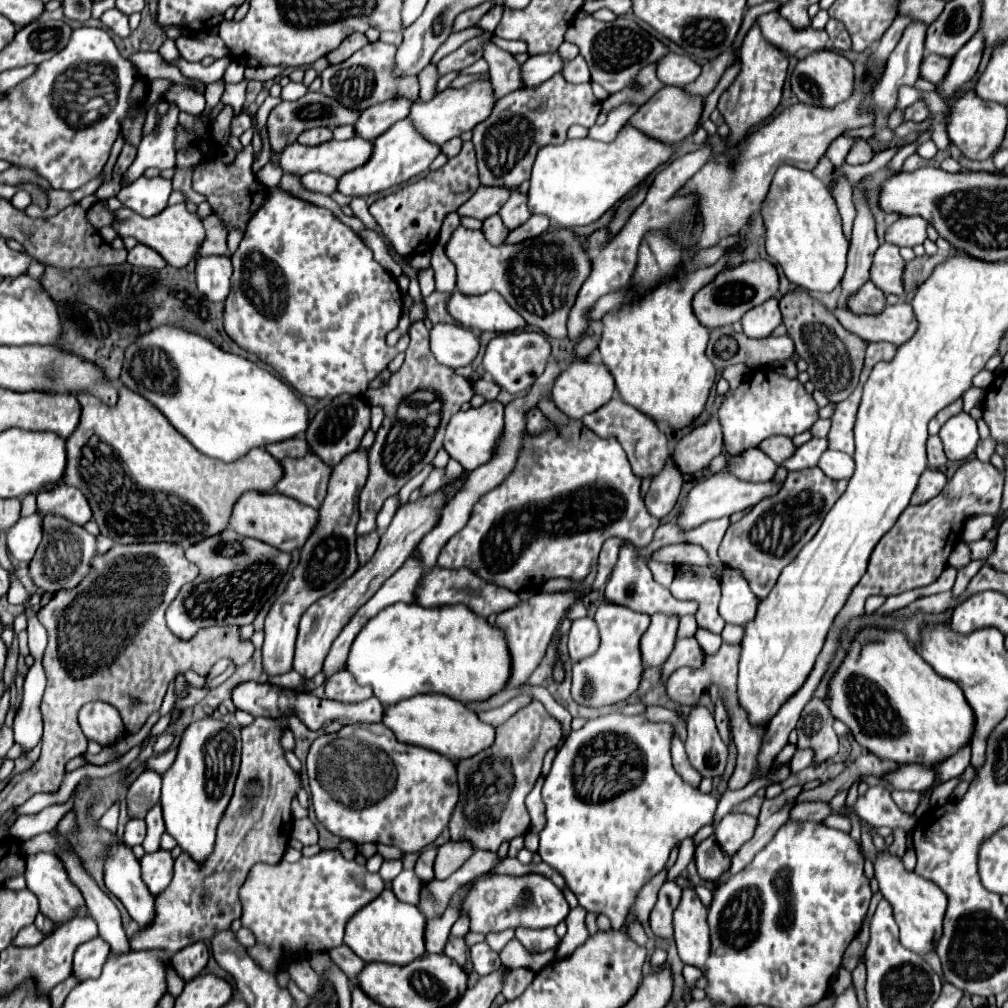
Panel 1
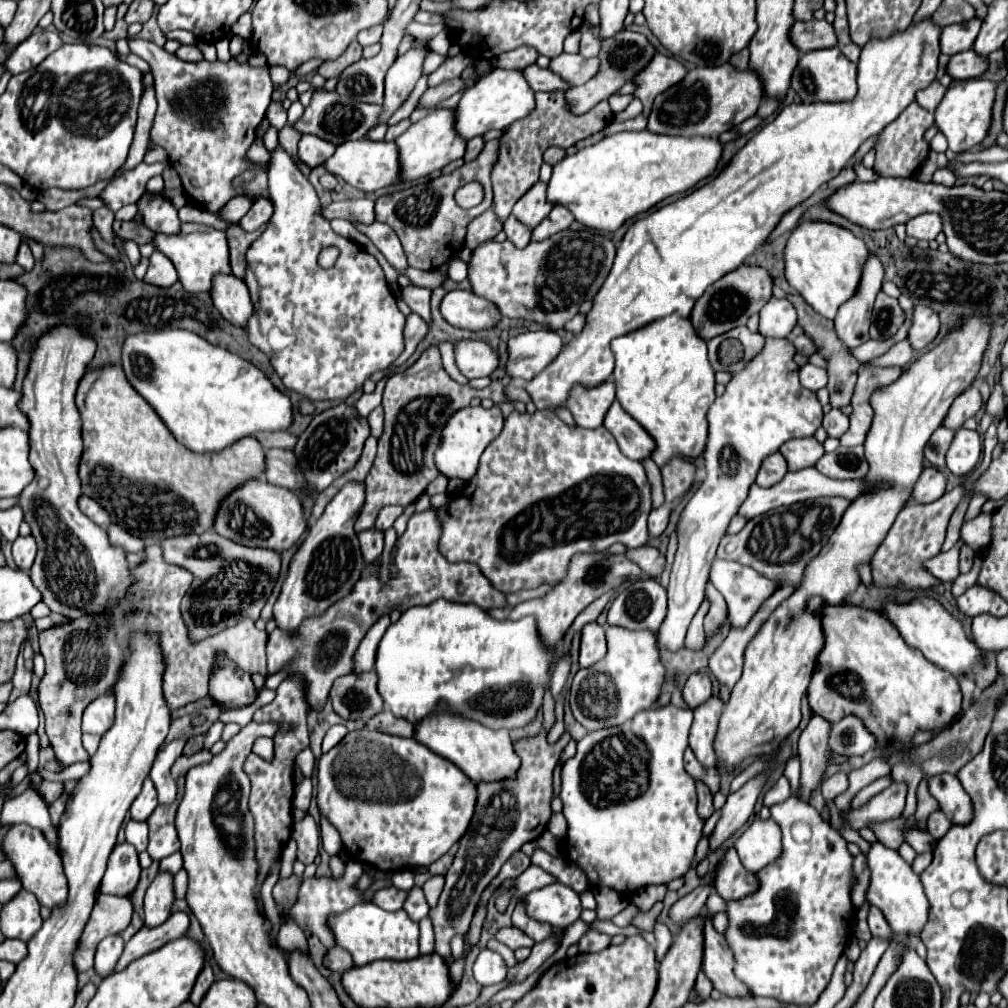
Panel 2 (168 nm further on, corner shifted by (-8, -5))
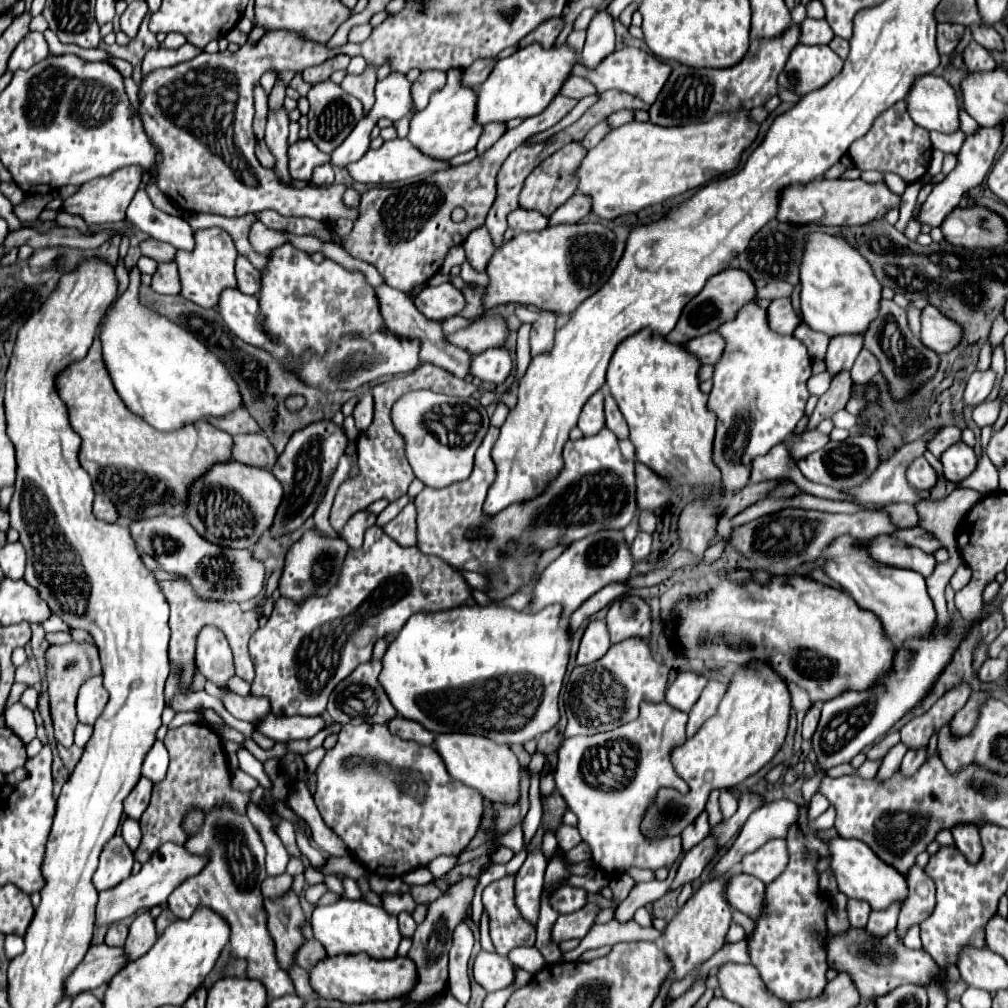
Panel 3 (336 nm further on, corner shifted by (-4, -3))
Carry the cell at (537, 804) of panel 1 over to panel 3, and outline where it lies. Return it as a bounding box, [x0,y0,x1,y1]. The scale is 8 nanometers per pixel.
[556,823,580,851]

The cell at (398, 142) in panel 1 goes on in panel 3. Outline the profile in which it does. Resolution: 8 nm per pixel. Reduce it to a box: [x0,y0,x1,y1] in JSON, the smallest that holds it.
[408,69,482,159]

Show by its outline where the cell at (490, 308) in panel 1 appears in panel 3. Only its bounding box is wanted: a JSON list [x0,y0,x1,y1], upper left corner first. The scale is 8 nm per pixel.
[414,283,466,319]

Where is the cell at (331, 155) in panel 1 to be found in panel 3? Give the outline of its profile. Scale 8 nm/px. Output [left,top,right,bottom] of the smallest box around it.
[344,139,448,185]

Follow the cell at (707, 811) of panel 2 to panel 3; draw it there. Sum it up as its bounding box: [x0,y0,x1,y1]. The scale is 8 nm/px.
[682,811,710,851]

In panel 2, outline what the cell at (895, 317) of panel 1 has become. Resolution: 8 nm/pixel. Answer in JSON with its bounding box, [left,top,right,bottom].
[908,305,940,351]

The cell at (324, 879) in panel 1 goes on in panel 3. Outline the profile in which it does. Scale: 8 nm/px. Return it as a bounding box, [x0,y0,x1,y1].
[380,893,416,915]

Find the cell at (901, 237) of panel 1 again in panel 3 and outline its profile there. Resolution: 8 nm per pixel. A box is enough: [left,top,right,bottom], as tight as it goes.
[914,127,1002,227]

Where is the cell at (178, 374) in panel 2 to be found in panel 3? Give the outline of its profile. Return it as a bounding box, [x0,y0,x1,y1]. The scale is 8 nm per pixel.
[102,269,244,431]

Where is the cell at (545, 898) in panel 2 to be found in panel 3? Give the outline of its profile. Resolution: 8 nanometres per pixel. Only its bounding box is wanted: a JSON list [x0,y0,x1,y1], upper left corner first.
[552,885,586,915]

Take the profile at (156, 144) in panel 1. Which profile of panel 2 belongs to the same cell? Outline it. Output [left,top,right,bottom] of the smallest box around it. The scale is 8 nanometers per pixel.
[98,163,168,213]

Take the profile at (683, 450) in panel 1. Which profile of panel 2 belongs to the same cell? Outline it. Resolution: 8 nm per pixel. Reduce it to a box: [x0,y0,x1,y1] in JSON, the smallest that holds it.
[660,457,696,503]

